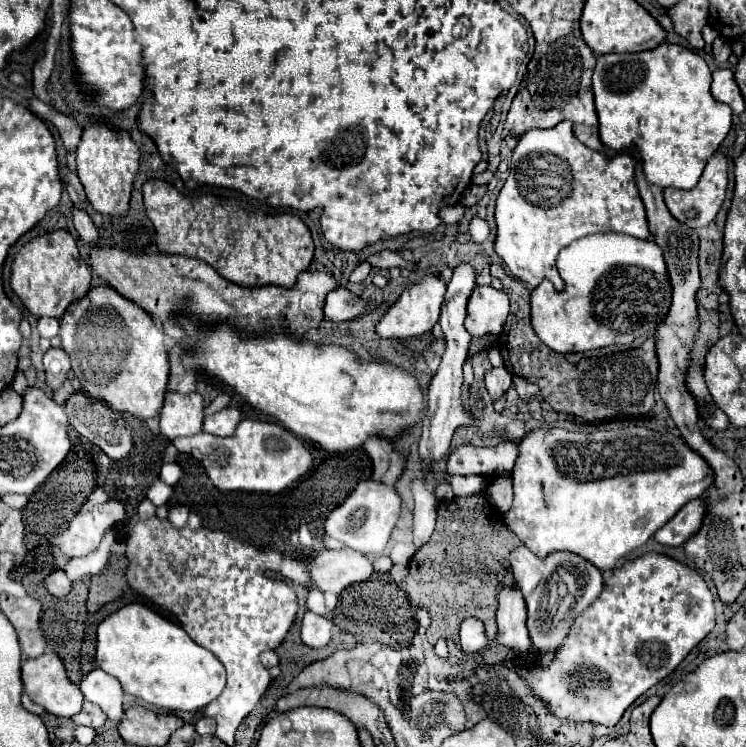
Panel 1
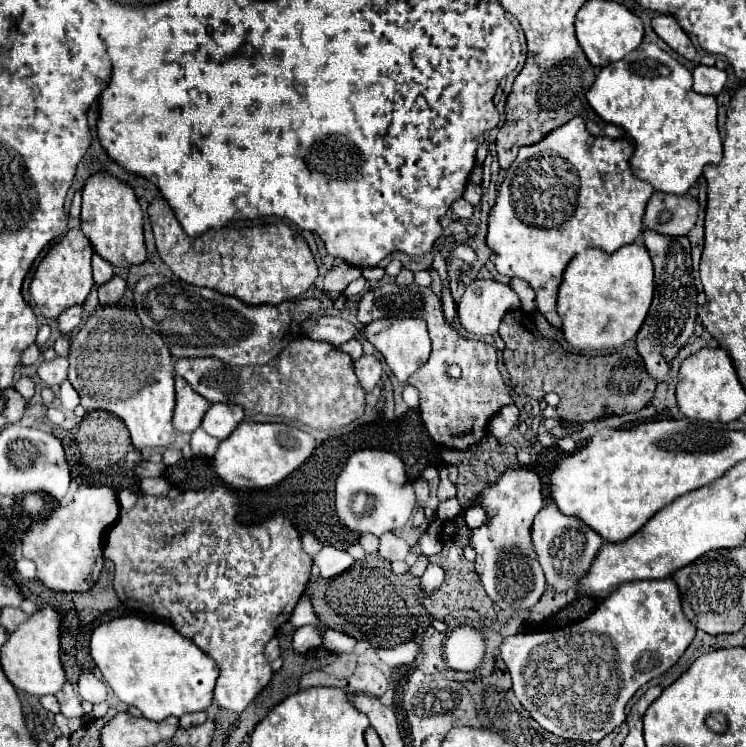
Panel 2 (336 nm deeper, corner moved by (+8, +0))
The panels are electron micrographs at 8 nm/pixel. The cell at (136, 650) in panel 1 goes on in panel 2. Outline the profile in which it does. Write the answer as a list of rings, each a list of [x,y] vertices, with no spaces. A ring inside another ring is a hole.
[[[134,615],[102,623],[92,631],[90,655],[96,667],[102,671],[106,683],[116,693],[116,697],[126,705],[138,707],[142,715],[150,721],[164,721],[170,715],[182,717],[184,713],[206,711],[212,703],[212,691],[218,679],[216,663],[204,651],[200,651],[190,639],[176,633],[176,629],[172,629],[170,623],[146,621]]]

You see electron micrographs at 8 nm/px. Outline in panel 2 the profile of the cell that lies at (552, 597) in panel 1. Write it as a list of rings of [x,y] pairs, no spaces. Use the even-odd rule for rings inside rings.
[[[546,503],[532,525],[532,547],[536,549],[536,557],[544,569],[546,587],[556,593],[568,593],[588,573],[594,557],[602,547],[602,537],[580,519],[562,515],[554,503]]]

